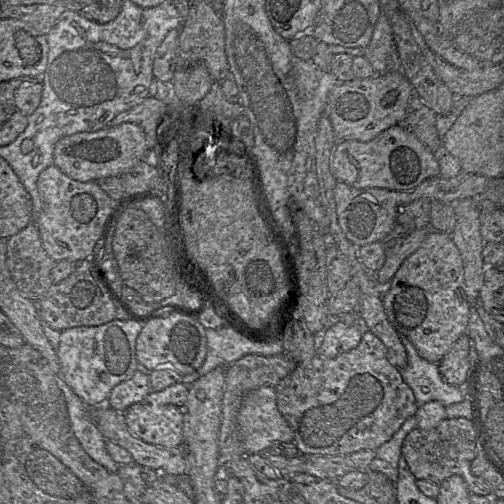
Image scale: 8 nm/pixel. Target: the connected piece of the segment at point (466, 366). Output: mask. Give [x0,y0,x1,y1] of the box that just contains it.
[439,335,478,386]

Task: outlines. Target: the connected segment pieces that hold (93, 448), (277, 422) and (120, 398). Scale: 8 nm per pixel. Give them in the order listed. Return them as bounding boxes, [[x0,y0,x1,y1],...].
[[56,376,119,473],[237,386,293,454],[106,369,151,413]]

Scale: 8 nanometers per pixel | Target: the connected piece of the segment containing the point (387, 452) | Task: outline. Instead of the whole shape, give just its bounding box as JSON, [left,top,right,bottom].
[370,415,417,483]

